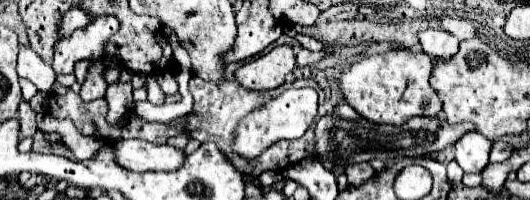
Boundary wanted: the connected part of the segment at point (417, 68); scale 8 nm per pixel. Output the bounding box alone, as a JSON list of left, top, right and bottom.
[339,50,441,124]

